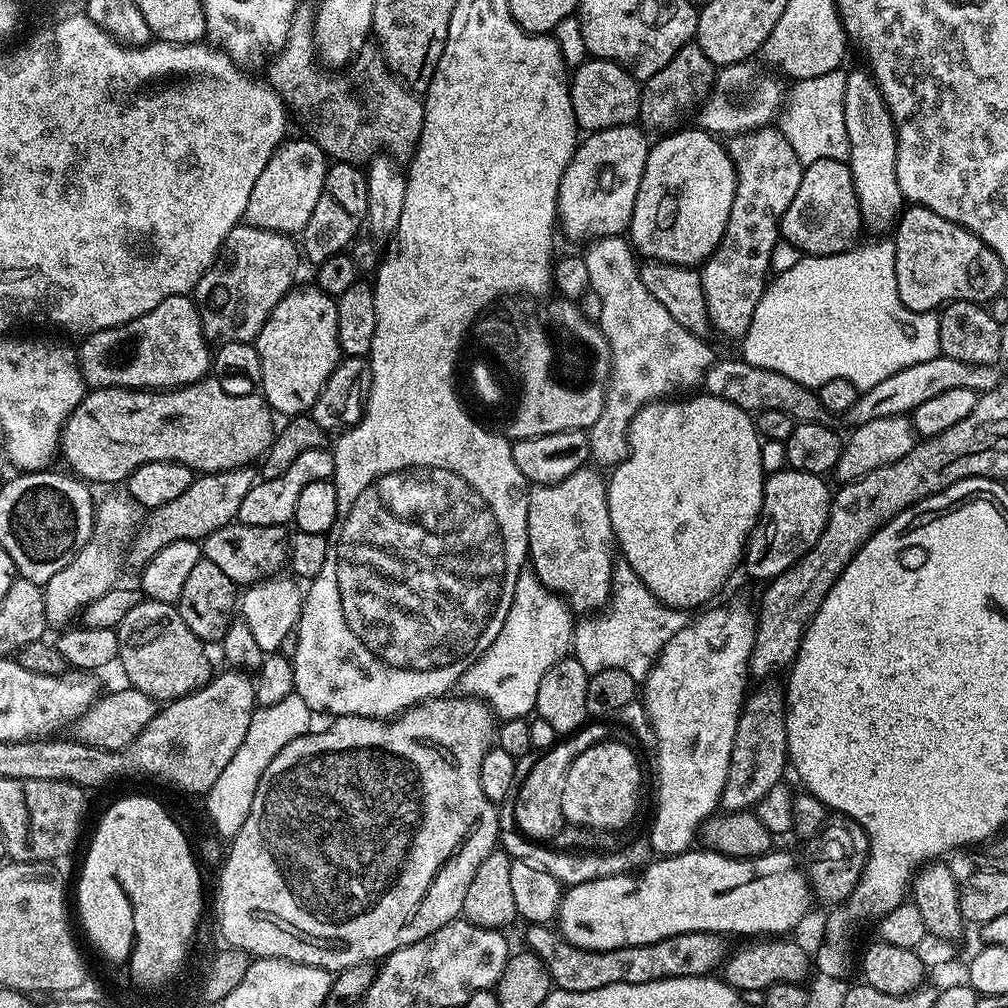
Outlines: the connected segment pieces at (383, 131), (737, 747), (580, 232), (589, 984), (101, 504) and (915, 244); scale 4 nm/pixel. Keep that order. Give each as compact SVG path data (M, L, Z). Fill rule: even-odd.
M301 2L296 8L286 42L275 59L271 61L273 64L268 68L268 73L266 73L268 83L279 93L285 105L293 113L301 112L304 116L312 116L313 133L311 132L311 135L318 147L324 149L325 157L336 162L360 166L383 150L401 162L411 161L422 134L423 99L389 68L384 60L384 53L376 46L366 46L356 53L347 67L343 69L344 76L328 76L329 69L323 63L318 62L315 25L313 5Z
M762 688L749 695L740 712L740 721L734 734L734 746L730 754L730 770L726 774L726 786L720 795L720 808L725 813L747 812L755 809L770 786L785 779L784 768L789 767L788 735L786 734L786 696L776 688Z
M627 124L593 132L579 141L576 153L566 166L566 174L560 179L556 203L558 224L561 229L564 227L566 235L587 241L601 236L618 236L631 229L634 202L642 186L650 147L650 140L644 135L643 127Z
M528 924L525 929L527 951L533 952L544 963L553 985L567 992L602 990L602 986L615 984L645 984L666 978L706 976L715 973L726 956L725 937L714 932L687 932L642 946L622 946L614 950L586 950L571 944L555 927Z
M127 494L108 496L105 500L95 501L92 536L86 542L86 546L78 550L70 566L62 566L62 570L58 570L58 574L54 574L54 578L50 578L42 586L49 625L64 623L67 625L69 623L67 620L75 612L80 612L87 604L102 599L119 582L120 575L124 572L124 547L131 540L133 543L141 527L140 515L142 515L140 505Z
M912 206L903 213L904 244L912 251L912 276L920 280L920 289L910 296L915 312L930 312L954 300L969 300L987 305L1005 290L1006 266L990 246L986 246L970 230L952 224L934 210Z

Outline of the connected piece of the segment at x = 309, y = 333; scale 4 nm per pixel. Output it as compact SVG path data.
M309 286L309 288L293 287L291 292L285 294L274 306L270 318L262 326L254 341L256 353L260 359L259 391L268 402L273 413L284 415L284 418L303 416L311 413L314 402L326 386L330 374L342 359L340 343L338 342L338 310L333 297L327 296L321 288Z

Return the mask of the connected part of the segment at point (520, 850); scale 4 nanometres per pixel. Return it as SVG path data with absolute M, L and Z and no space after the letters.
M512 826L501 827L498 844L513 860L527 862L531 868L550 874L550 878L554 878L562 886L594 882L598 878L622 876L639 869L645 863L644 852L640 848L620 848L617 852L567 852L564 848L544 848L548 846L529 840Z

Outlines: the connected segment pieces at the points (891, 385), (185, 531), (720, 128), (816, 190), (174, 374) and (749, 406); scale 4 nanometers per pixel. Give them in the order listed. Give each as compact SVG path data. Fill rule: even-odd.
M943 354L935 356L926 362L918 362L918 366L906 366L898 370L898 374L890 374L890 378L878 382L878 386L861 391L852 409L846 413L846 420L849 420L849 425L855 426L870 422L874 418L908 416L918 406L922 406L922 402L927 402L946 390L974 390L977 394L989 392L1001 384L1000 367L999 363L967 364Z
M241 466L239 468L231 468L225 472L205 472L197 475L190 487L184 493L178 494L178 498L174 498L174 502L166 502L166 506L155 509L151 513L153 524L148 529L145 527L138 536L141 557L147 558L154 555L158 549L162 546L168 546L170 542L178 542L179 540L203 541L204 537L209 536L214 530L233 523L238 514L238 506L242 506L242 498L246 498L246 494L250 494L254 483L254 472L253 469L252 472L250 469L251 467Z
M755 59L743 60L737 64L725 64L717 71L716 79L702 100L704 105L700 108L699 127L728 138L771 125L780 116L786 88L780 85L779 78L770 69L756 63Z
M819 160L807 165L802 174L802 182L798 186L798 194L794 194L794 202L786 210L780 220L780 234L786 241L789 240L801 253L810 256L833 256L839 252L849 252L857 247L862 226L860 202L856 197L856 187L852 181L852 171L843 160Z
M191 295L171 296L154 310L116 328L94 332L79 341L78 367L85 385L97 388L171 390L203 380L210 372L210 341L204 337L200 309Z
M742 358L717 359L704 373L702 386L707 395L722 398L750 414L776 409L788 413L796 422L803 422L808 426L823 421L820 419L825 419L826 416L819 395L813 389L804 388L776 371L752 367Z

